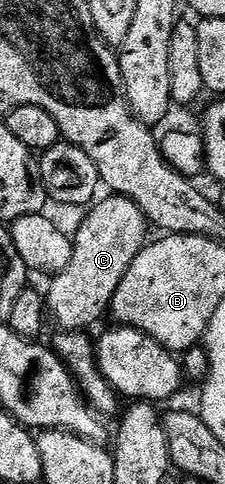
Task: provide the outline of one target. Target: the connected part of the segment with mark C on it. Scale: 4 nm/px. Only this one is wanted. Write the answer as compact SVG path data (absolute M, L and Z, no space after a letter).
M115 193L107 197L109 199L101 198L91 204L89 215L74 232L69 265L54 275L53 283L46 290L47 314L60 331L87 332L87 327L109 314L112 298L118 285L122 285L122 277L126 277L126 269L130 269L134 257L138 257L149 238L150 224L134 201Z

